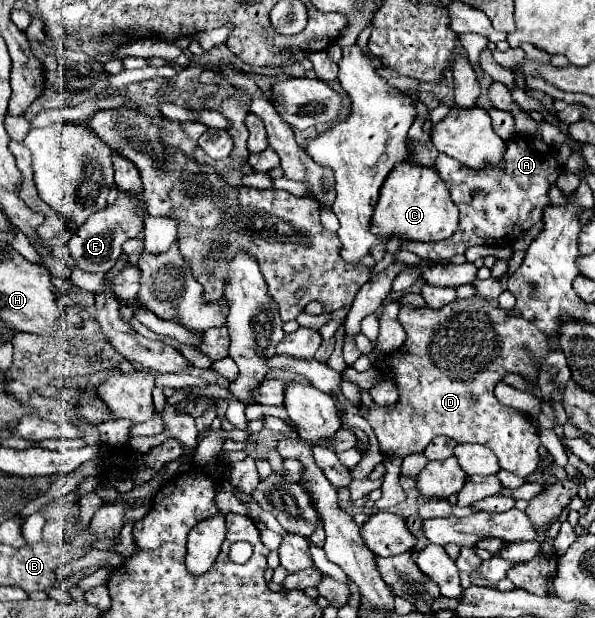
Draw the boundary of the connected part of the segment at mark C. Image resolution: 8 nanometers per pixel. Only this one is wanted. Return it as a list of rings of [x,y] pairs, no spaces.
[[[401,162],[383,182],[379,202],[371,216],[371,232],[377,236],[399,238],[403,242],[439,242],[449,238],[459,226],[457,206],[447,196],[445,182],[435,168]]]

